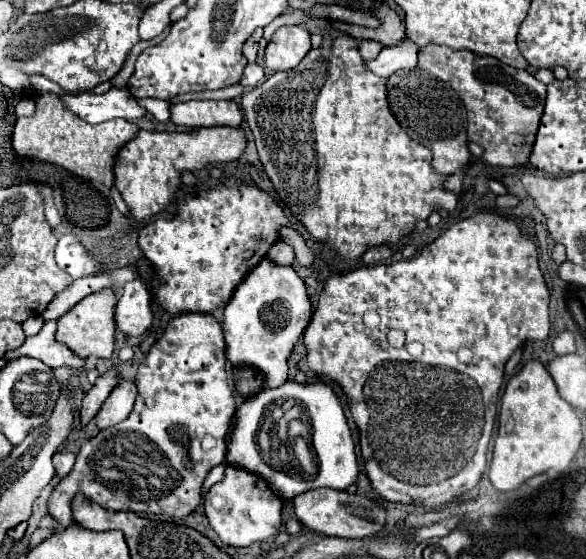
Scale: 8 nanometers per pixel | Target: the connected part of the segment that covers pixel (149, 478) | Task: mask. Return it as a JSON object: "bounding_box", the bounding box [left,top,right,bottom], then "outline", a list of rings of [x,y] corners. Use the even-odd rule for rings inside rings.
{"bounding_box":[48,313,236,527],"outline":[[[186,313],[174,317],[168,323],[164,335],[152,345],[146,359],[138,367],[136,387],[138,397],[128,419],[120,425],[100,431],[94,439],[86,441],[76,455],[74,469],[48,497],[48,515],[52,515],[62,527],[68,527],[74,521],[70,501],[76,493],[84,493],[90,501],[102,505],[108,511],[134,511],[138,515],[162,513],[170,517],[188,517],[202,503],[202,483],[208,471],[224,461],[226,435],[236,411],[236,399],[226,375],[224,333],[214,315]],[[204,435],[212,435],[216,439],[216,445],[208,451],[200,447]]]}

